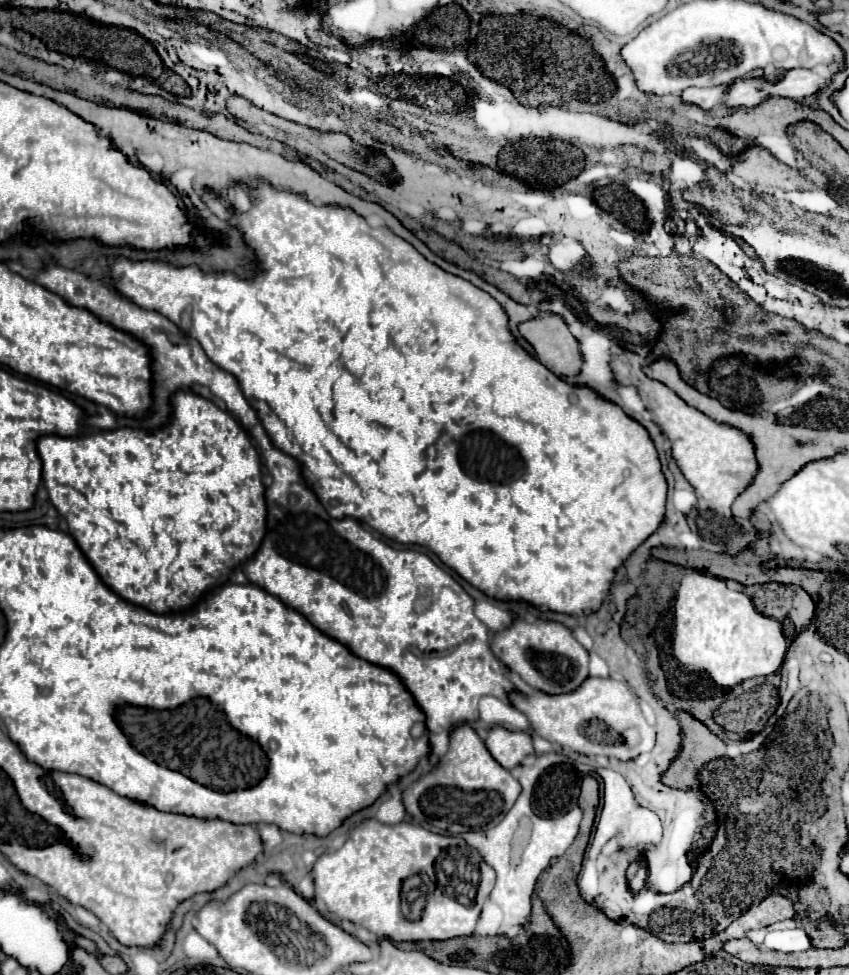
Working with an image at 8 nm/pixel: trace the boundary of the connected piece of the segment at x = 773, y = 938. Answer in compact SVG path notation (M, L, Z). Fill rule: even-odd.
M806 928L790 930L772 930L766 934L764 946L778 952L802 952L814 946L814 940L808 936Z

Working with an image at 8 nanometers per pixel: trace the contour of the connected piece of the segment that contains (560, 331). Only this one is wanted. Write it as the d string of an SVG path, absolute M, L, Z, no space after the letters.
M550 314L548 318L536 318L520 326L522 336L538 352L538 360L562 376L574 376L580 366L580 352L574 336L560 320L560 316Z

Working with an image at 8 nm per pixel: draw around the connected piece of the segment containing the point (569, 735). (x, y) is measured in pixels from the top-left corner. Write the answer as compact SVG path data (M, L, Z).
M590 676L570 694L548 696L536 690L532 696L512 694L510 700L514 708L528 716L538 736L584 756L614 756L626 762L636 754L650 752L656 742L656 728L644 718L636 694L622 680Z

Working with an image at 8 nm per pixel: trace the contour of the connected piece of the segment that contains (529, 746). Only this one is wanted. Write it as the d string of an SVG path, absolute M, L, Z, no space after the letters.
M500 726L488 732L486 748L494 756L494 760L500 762L506 770L516 768L530 754L534 754L534 744L532 744L530 734L508 732L508 730L500 728Z

